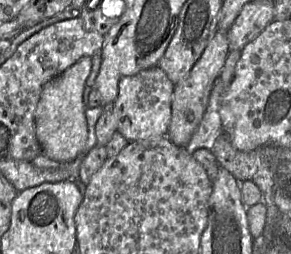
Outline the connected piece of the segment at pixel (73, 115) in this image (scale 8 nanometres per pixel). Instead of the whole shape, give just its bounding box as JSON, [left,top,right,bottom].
[35,56,92,161]

